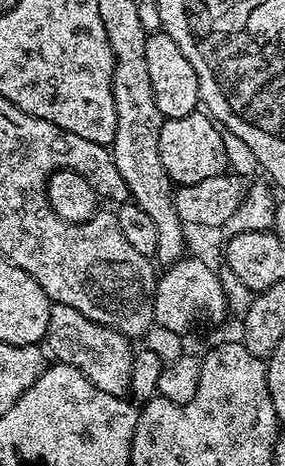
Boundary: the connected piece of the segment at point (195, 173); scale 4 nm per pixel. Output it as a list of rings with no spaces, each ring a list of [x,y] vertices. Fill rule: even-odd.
[[[205,111],[162,120],[159,159],[174,186],[203,183],[203,179],[215,179],[215,175],[226,172],[230,166],[227,151],[224,150],[224,137],[225,133],[219,128],[218,122]]]

